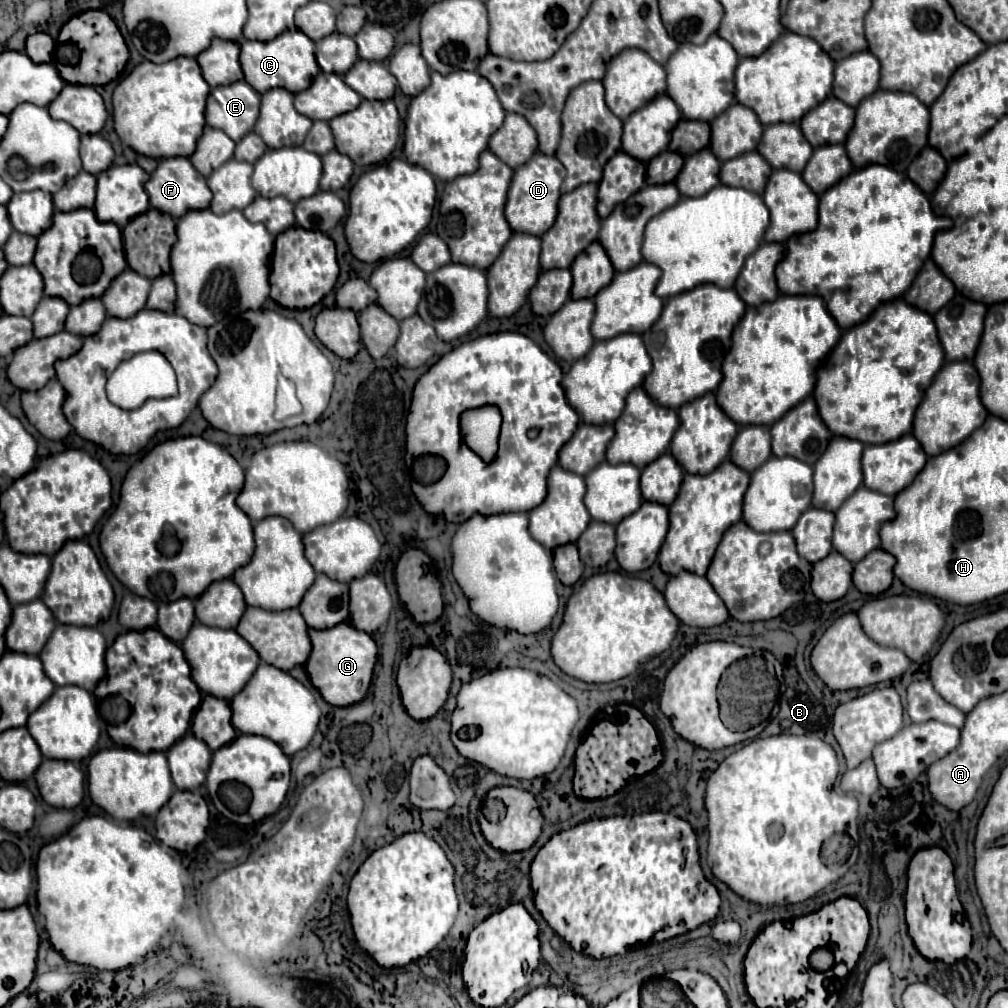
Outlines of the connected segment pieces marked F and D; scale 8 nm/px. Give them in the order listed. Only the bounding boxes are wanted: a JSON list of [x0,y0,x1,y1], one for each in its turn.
[[145,158,211,218],[505,152,565,236]]

